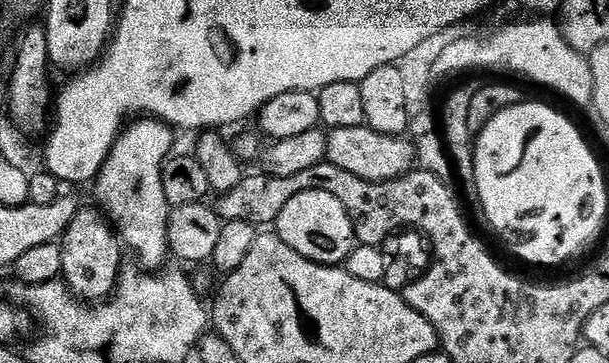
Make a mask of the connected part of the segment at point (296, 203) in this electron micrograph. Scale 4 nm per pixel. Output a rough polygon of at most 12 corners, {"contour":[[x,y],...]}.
{"contour":[[328,190],[281,208],[273,230],[301,256],[342,267],[355,223]]}

